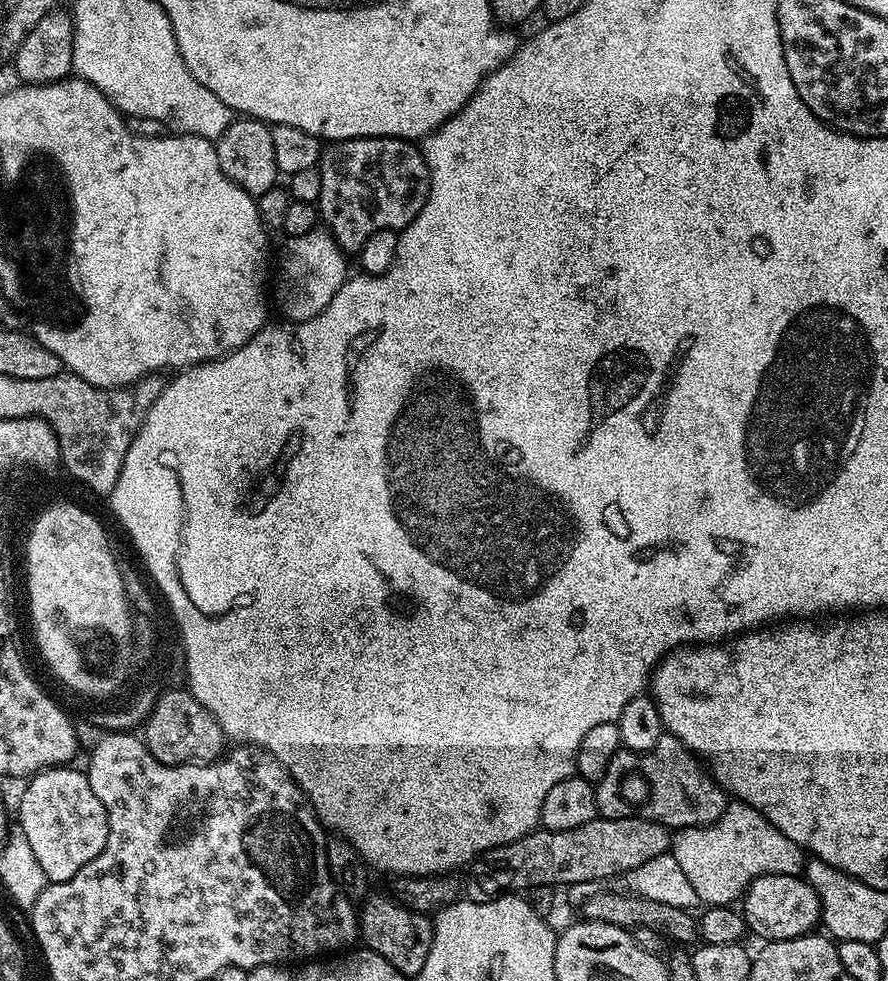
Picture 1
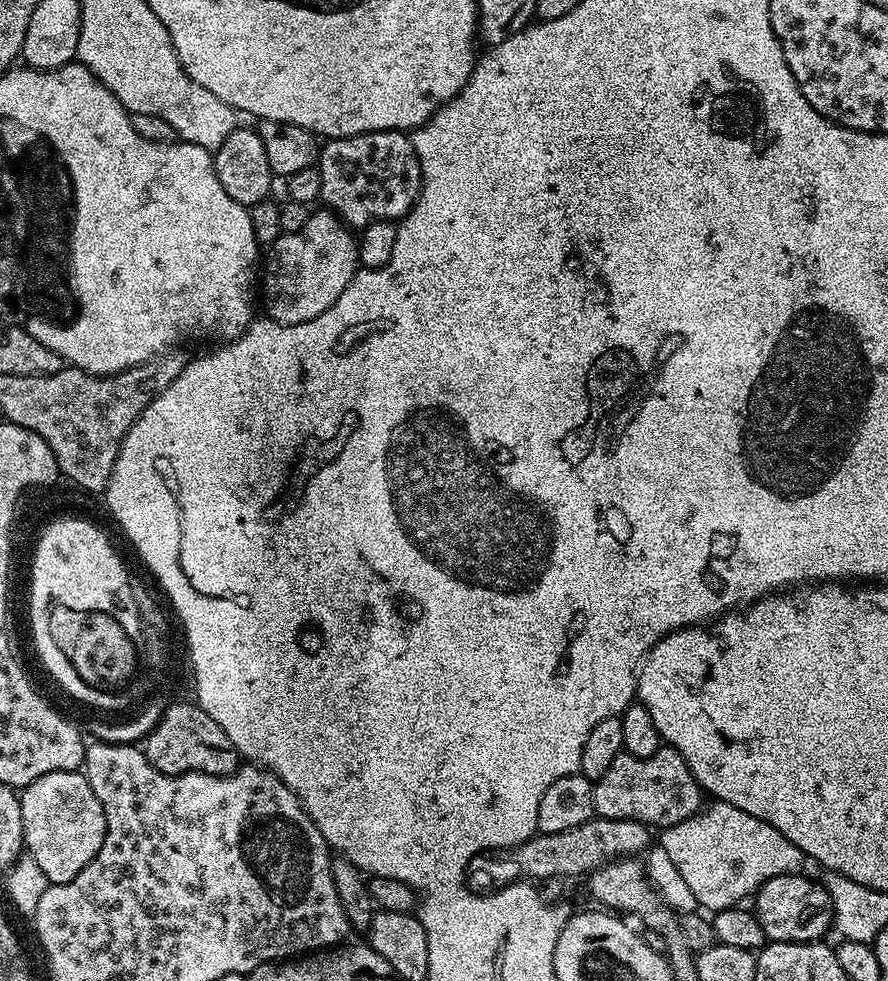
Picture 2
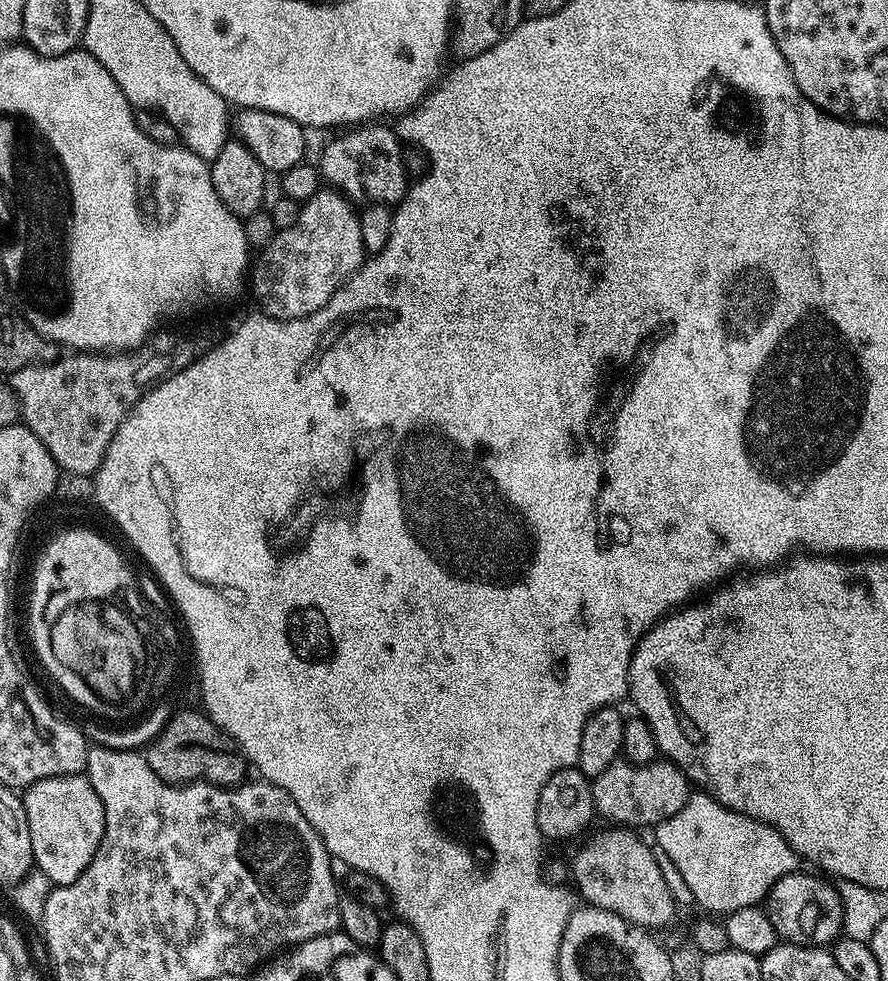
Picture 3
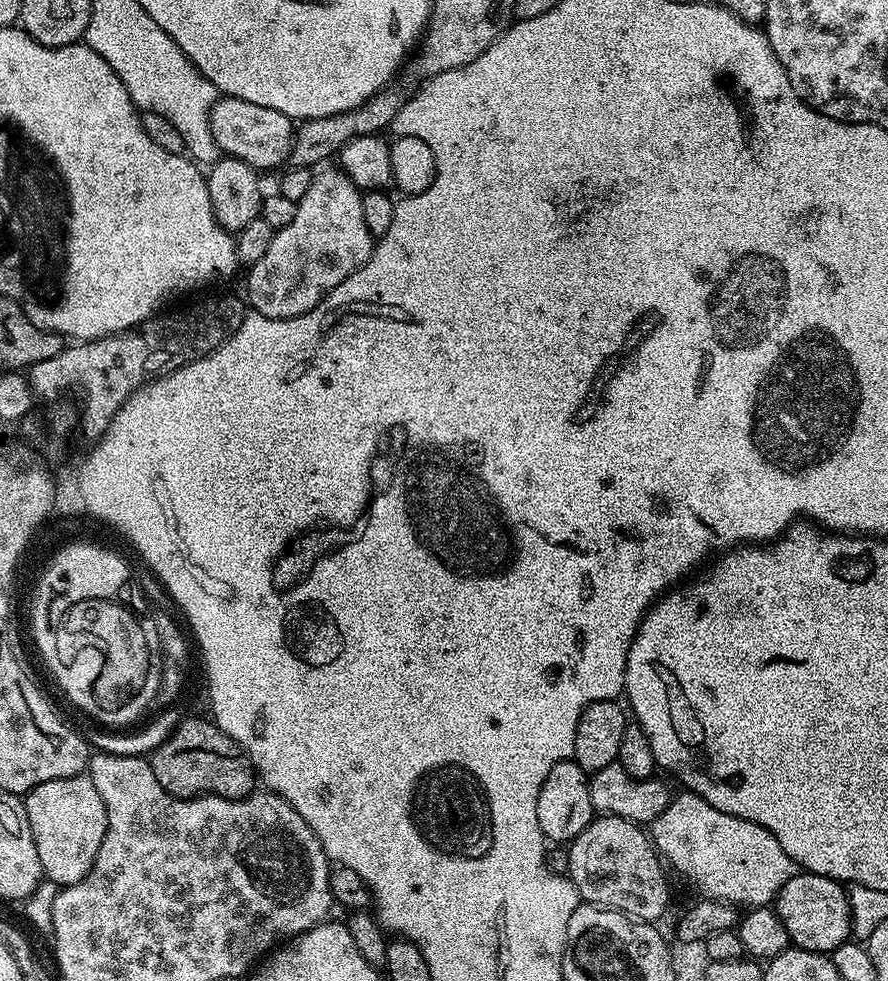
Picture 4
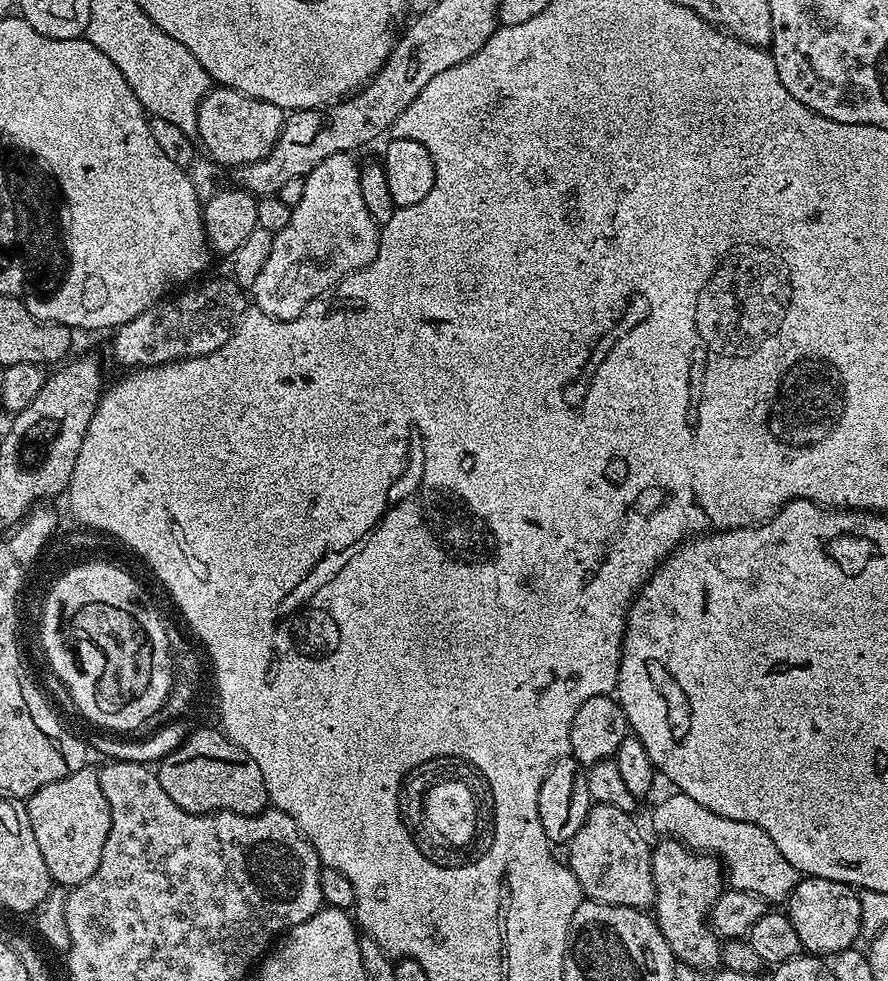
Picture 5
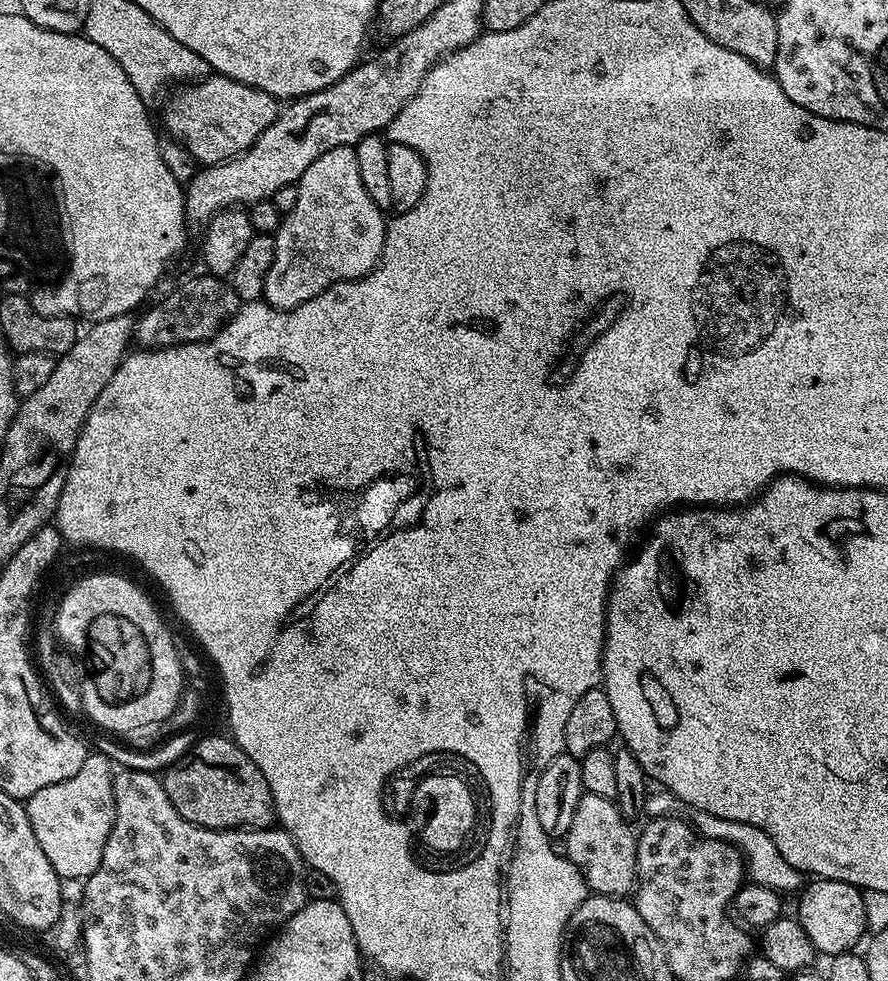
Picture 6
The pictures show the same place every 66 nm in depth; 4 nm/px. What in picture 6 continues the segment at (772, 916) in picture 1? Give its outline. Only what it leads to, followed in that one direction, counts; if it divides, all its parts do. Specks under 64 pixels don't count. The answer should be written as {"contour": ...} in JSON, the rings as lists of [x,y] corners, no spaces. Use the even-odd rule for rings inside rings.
{"contour":[[[816,878],[811,883],[799,893],[800,905],[795,912],[802,930],[806,930],[806,938],[810,938],[817,953],[824,955],[825,952],[828,958],[853,951],[857,947],[856,943],[866,936],[864,892],[850,882],[841,880]]]}

